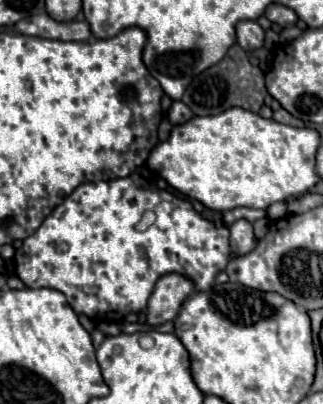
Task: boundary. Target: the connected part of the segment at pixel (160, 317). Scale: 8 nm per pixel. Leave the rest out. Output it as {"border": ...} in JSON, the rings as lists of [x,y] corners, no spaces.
{"border":[[[164,274],[148,300],[148,324],[156,326],[178,316],[182,302],[194,292],[194,282],[182,274]]]}

